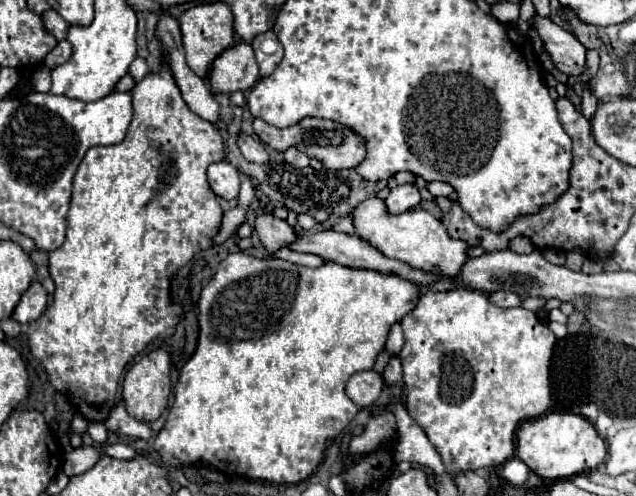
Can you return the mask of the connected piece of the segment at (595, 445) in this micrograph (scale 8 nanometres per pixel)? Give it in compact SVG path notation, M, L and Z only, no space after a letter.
M547 413L535 421L525 421L519 427L515 453L531 471L535 471L543 479L569 479L571 475L579 475L579 473L587 473L587 471L597 469L605 461L607 447L605 447L605 441L597 435L595 427L585 417L567 415L567 413Z

